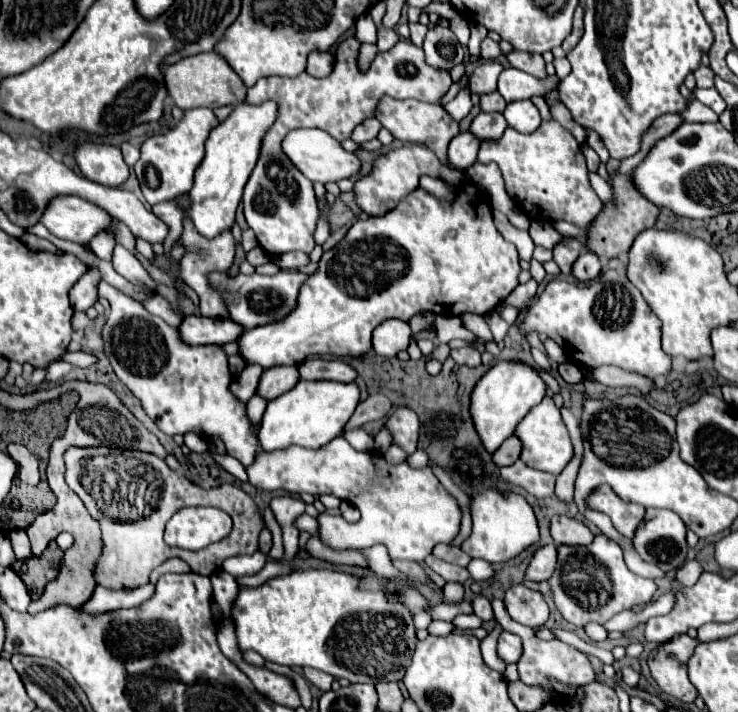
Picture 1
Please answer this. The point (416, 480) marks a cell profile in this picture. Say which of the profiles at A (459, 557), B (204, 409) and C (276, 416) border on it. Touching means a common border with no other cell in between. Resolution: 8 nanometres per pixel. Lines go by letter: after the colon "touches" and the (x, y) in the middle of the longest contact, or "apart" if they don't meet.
A: touches (438, 543)
B: touches (254, 458)
C: touches (301, 446)

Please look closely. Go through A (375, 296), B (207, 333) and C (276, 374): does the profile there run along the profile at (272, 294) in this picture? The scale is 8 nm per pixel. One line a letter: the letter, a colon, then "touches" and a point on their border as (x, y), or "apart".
A: touches (287, 316)
B: touches (236, 323)
C: apart

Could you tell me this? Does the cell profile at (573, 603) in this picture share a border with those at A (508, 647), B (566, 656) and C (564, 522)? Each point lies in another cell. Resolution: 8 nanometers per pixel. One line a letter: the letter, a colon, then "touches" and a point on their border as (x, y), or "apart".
A: apart
B: apart
C: touches (577, 544)

